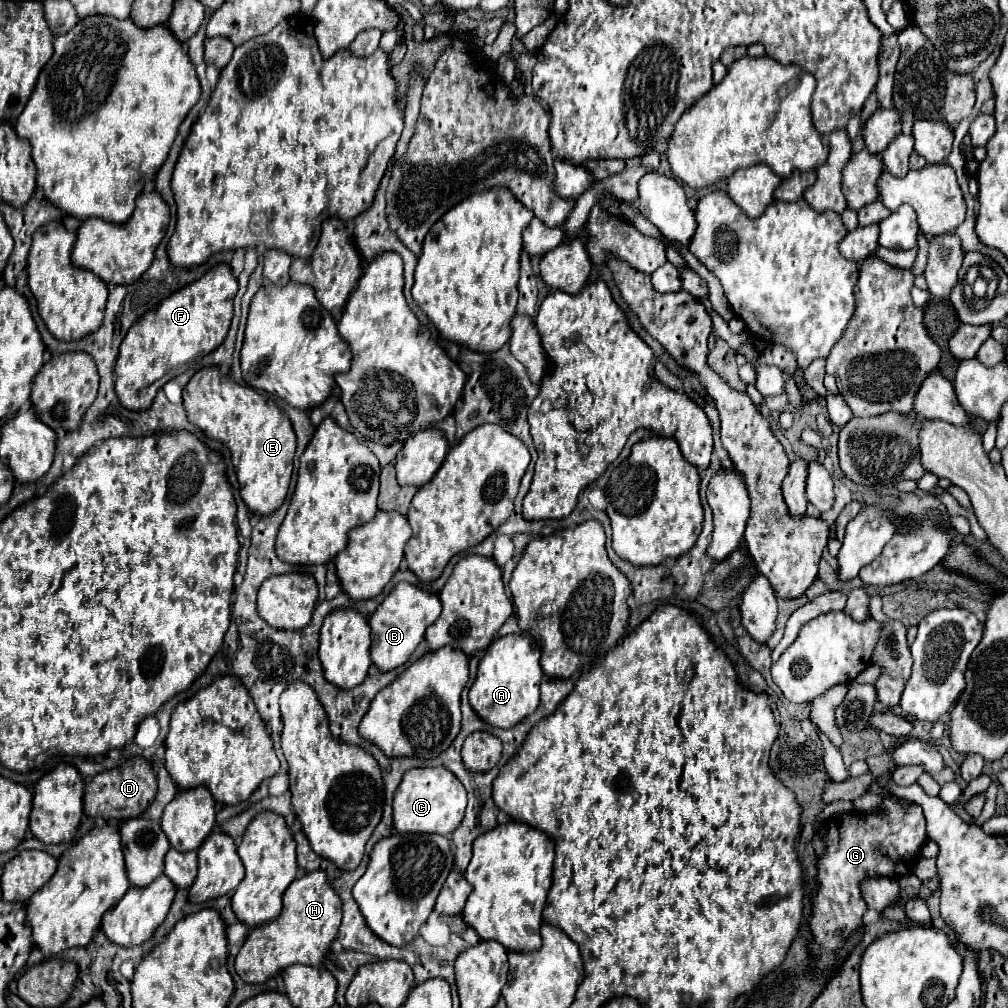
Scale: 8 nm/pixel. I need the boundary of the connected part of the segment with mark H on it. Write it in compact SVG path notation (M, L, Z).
M321 870L307 872L303 878L293 880L283 896L281 914L267 924L253 928L235 958L235 970L247 984L263 984L267 978L277 976L291 964L307 964L319 968L323 956L329 952L331 942L337 938L341 926L341 898L327 882Z

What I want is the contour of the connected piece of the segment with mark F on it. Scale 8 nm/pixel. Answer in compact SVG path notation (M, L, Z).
M219 264L197 282L181 288L161 302L157 310L141 316L121 342L115 364L115 392L123 408L147 410L155 394L175 376L175 370L213 352L227 336L233 318L237 280L229 264Z

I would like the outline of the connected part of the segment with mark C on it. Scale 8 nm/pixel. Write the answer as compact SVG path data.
M413 768L403 774L403 780L393 800L393 826L399 834L423 832L451 836L463 820L467 806L467 792L459 778L447 768Z

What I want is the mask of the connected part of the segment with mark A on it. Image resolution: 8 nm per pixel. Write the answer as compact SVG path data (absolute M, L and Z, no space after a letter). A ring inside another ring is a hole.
M507 634L491 642L483 660L479 662L477 678L469 690L469 704L491 726L511 728L527 718L539 706L541 684L541 648L527 634Z

